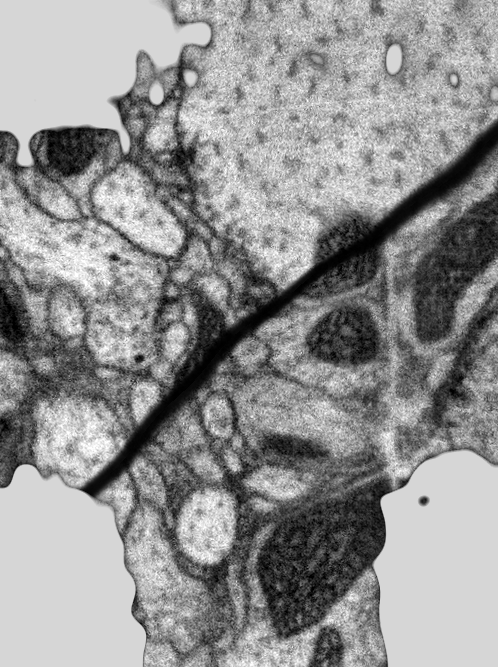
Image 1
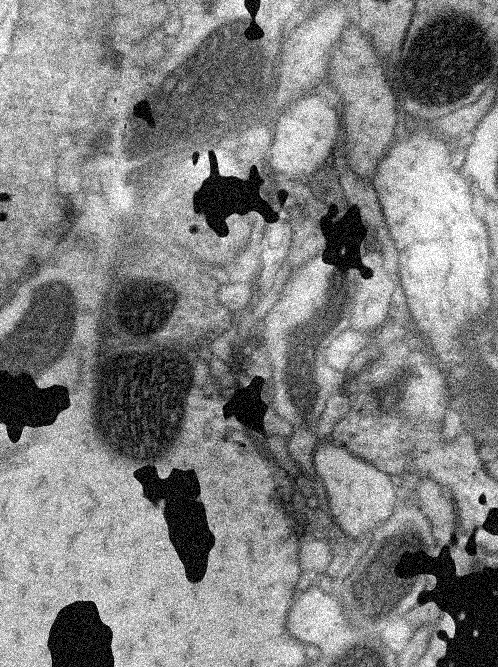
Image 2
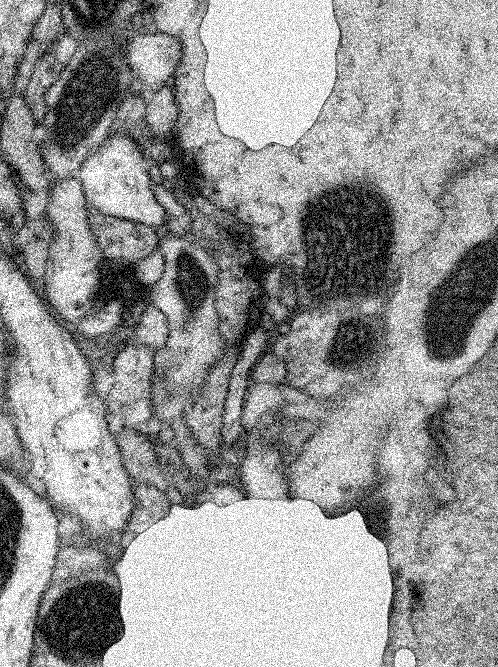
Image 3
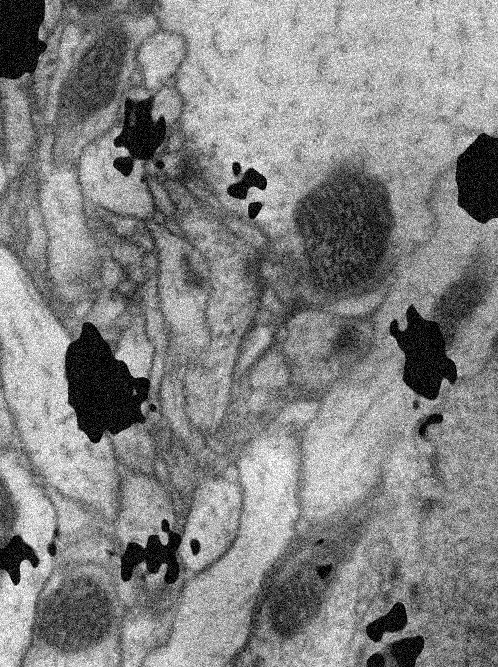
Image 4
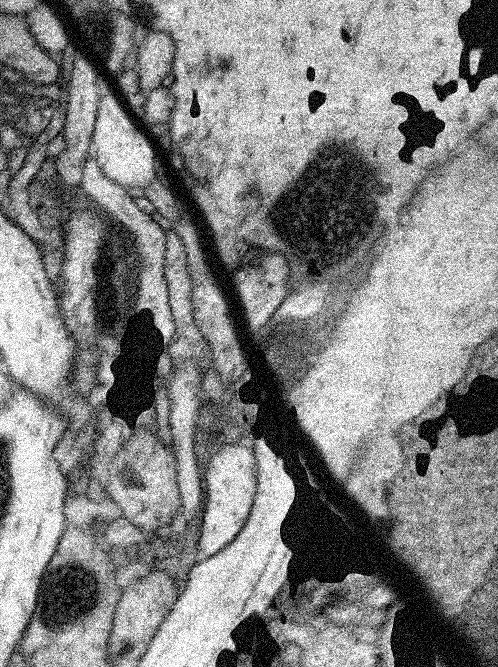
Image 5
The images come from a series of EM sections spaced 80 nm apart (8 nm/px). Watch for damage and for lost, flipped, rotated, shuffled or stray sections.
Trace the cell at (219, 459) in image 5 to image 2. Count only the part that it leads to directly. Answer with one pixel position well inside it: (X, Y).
(305, 135)

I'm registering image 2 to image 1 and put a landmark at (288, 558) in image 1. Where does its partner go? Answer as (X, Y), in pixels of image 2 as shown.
(231, 94)

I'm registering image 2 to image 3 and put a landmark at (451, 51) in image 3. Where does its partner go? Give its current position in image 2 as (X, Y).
(13, 588)

